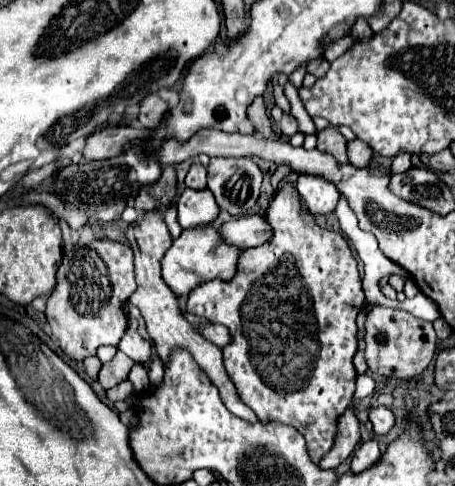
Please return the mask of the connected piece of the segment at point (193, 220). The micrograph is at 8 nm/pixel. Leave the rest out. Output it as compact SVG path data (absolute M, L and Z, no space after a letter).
M185 188L177 198L179 208L179 224L181 228L193 228L199 224L209 224L217 218L219 208L213 194L205 190Z

